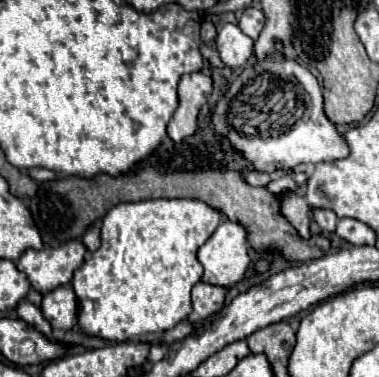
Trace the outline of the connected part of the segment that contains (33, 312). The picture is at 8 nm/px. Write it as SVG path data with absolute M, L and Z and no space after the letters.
M22 301L20 305L18 305L18 315L20 315L20 319L24 319L26 323L30 323L34 329L38 329L38 331L42 331L48 339L52 339L52 327L50 327L50 323L44 319L44 315L42 315L42 311L36 307L36 305L32 305L30 301Z

